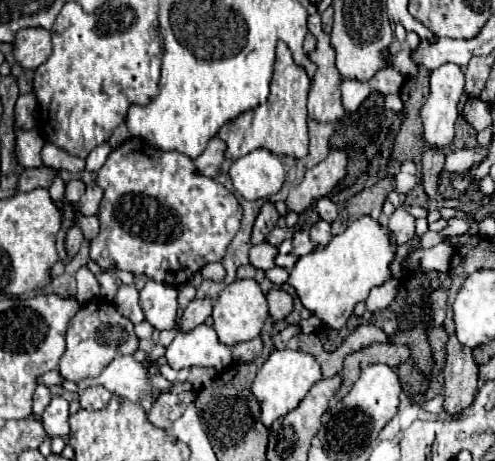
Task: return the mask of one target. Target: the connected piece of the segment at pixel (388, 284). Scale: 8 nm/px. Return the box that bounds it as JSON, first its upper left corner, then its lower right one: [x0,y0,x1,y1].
[366,280,396,312]

